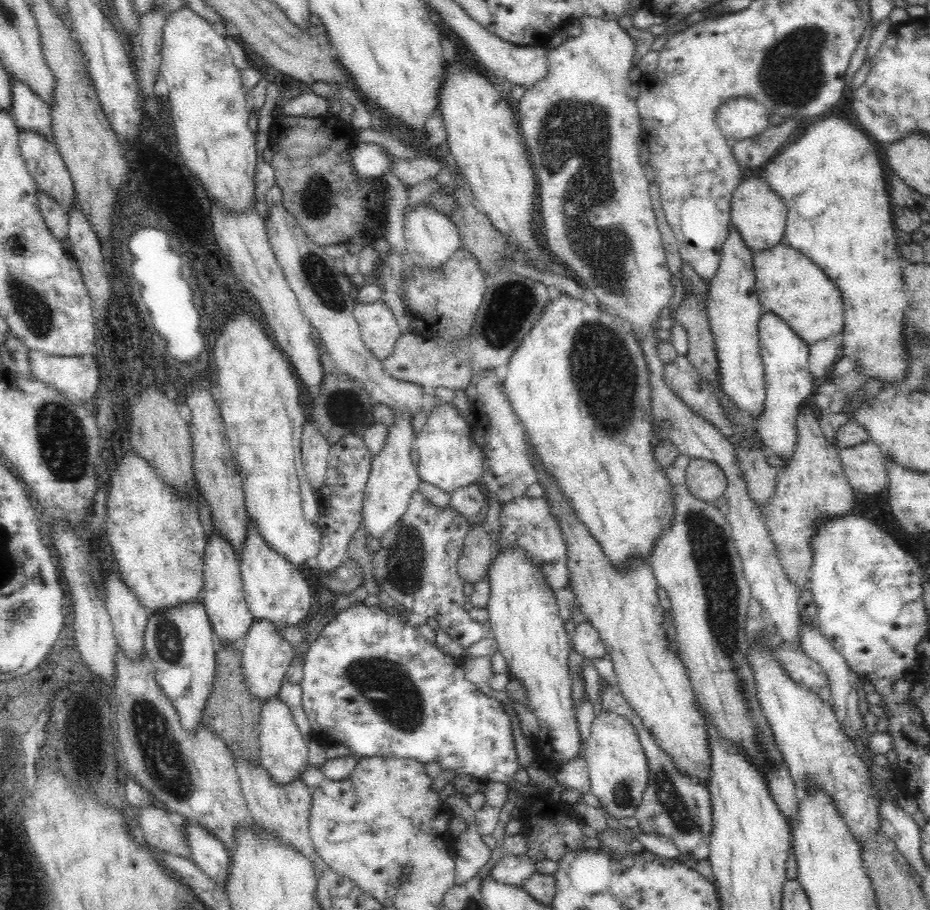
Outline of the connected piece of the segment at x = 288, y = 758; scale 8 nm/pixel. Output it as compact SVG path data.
M274 696L274 698L264 700L262 704L259 727L259 764L272 777L274 783L285 786L301 779L304 771L309 768L307 741L302 737L302 733L300 733L294 719L292 719L292 713L282 703L282 700Z

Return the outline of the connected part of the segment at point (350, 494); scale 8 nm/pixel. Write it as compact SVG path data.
M347 434L338 439L328 457L328 472L324 484L316 490L319 499L319 524L322 532L320 550L313 562L321 572L334 569L347 558L348 544L363 518L363 494L369 479L372 453L363 437Z

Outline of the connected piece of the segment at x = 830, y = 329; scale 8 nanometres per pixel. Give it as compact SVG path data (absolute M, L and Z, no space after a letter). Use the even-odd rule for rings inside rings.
M781 242L770 250L754 253L753 262L756 293L763 311L773 312L780 317L808 345L824 340L832 334L841 334L845 323L842 294L838 287L832 284L832 280L810 258Z

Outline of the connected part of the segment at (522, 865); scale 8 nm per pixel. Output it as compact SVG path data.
M504 854L490 869L489 877L493 878L494 882L501 882L508 886L520 886L534 873L536 873L535 862L526 855Z

